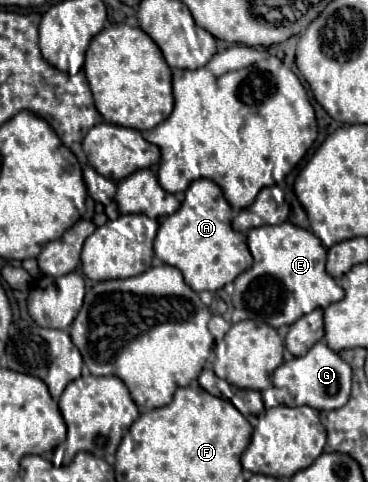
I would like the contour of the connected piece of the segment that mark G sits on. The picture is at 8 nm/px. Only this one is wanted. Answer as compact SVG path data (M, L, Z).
M318 341L304 357L284 361L272 375L272 385L288 391L288 395L284 397L284 405L288 407L308 405L318 411L330 411L346 405L350 397L350 383L352 383L350 365L324 341Z

